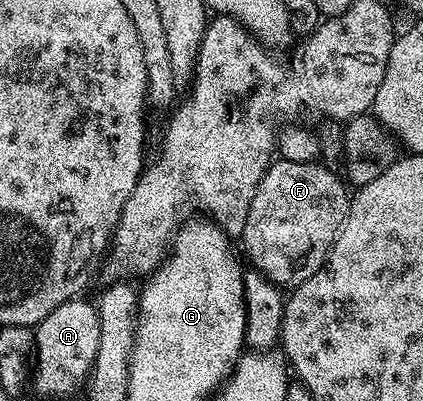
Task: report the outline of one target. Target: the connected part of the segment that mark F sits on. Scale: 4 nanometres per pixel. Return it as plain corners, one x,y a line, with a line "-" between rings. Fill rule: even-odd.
277,159
257,184
239,241
245,244
246,255
257,264
254,266
275,285
299,286
324,267
349,214
351,193
337,176
321,163

